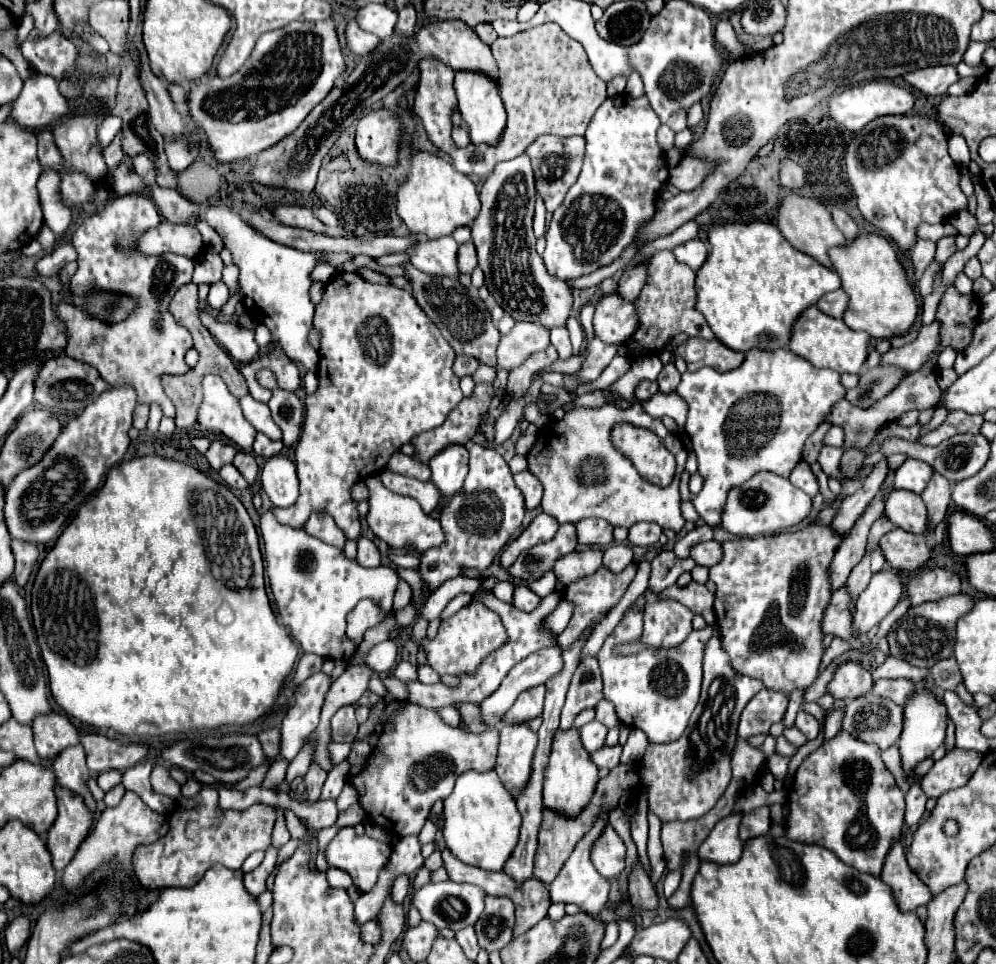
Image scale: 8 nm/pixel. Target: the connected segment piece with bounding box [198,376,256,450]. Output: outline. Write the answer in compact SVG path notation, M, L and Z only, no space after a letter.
M204 376L204 402L200 408L198 424L210 432L224 434L242 450L250 450L256 430L244 418L238 398L234 398L220 376Z

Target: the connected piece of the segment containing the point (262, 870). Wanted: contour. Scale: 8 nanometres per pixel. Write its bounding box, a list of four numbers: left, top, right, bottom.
[244,846,280,898]

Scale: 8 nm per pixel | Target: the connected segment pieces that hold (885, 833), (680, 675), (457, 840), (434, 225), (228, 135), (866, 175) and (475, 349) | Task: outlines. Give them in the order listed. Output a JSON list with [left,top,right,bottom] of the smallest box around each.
[[786,732,904,876],[596,608,712,744],[444,770,522,872],[396,152,480,238],[188,20,344,162],[846,116,968,252],[402,262,500,368]]

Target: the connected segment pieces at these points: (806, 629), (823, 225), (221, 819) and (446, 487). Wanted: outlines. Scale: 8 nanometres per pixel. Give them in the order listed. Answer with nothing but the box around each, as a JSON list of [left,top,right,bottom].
[[710,526,842,694],[778,192,846,268],[134,764,276,890],[430,444,468,504]]

